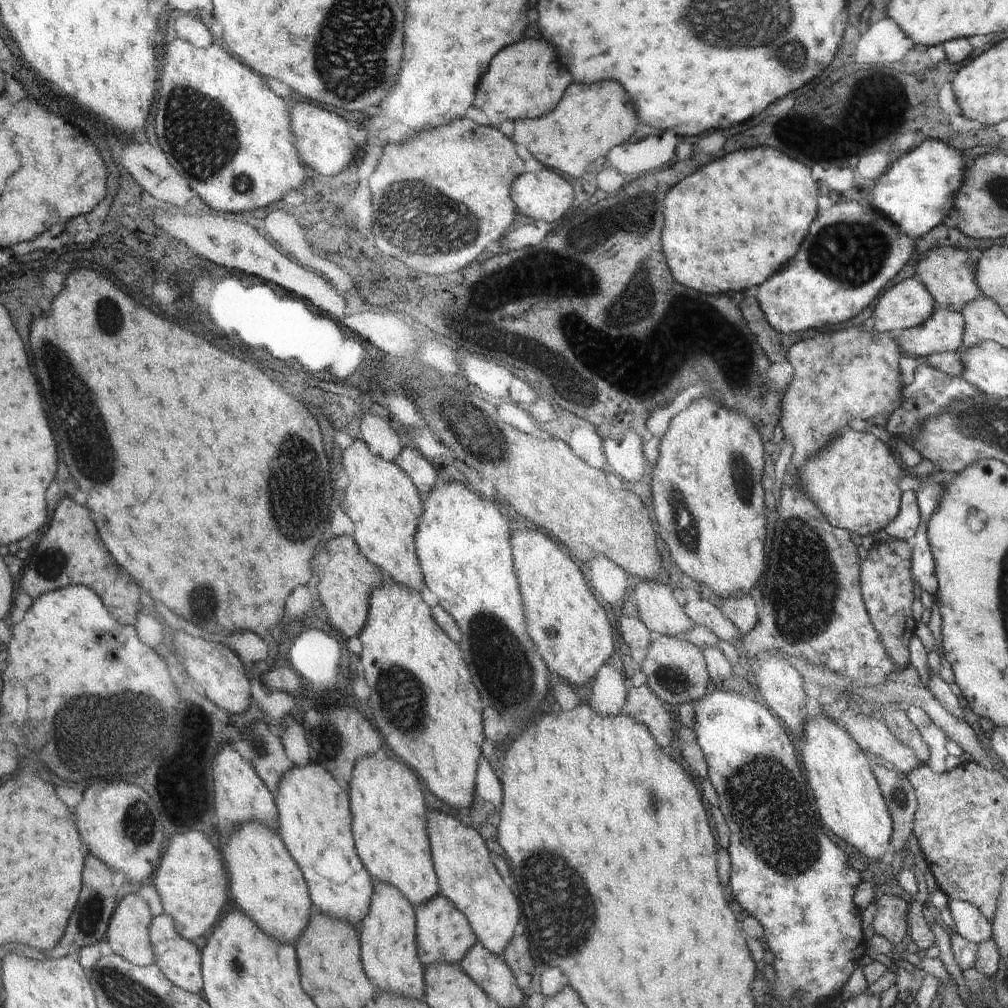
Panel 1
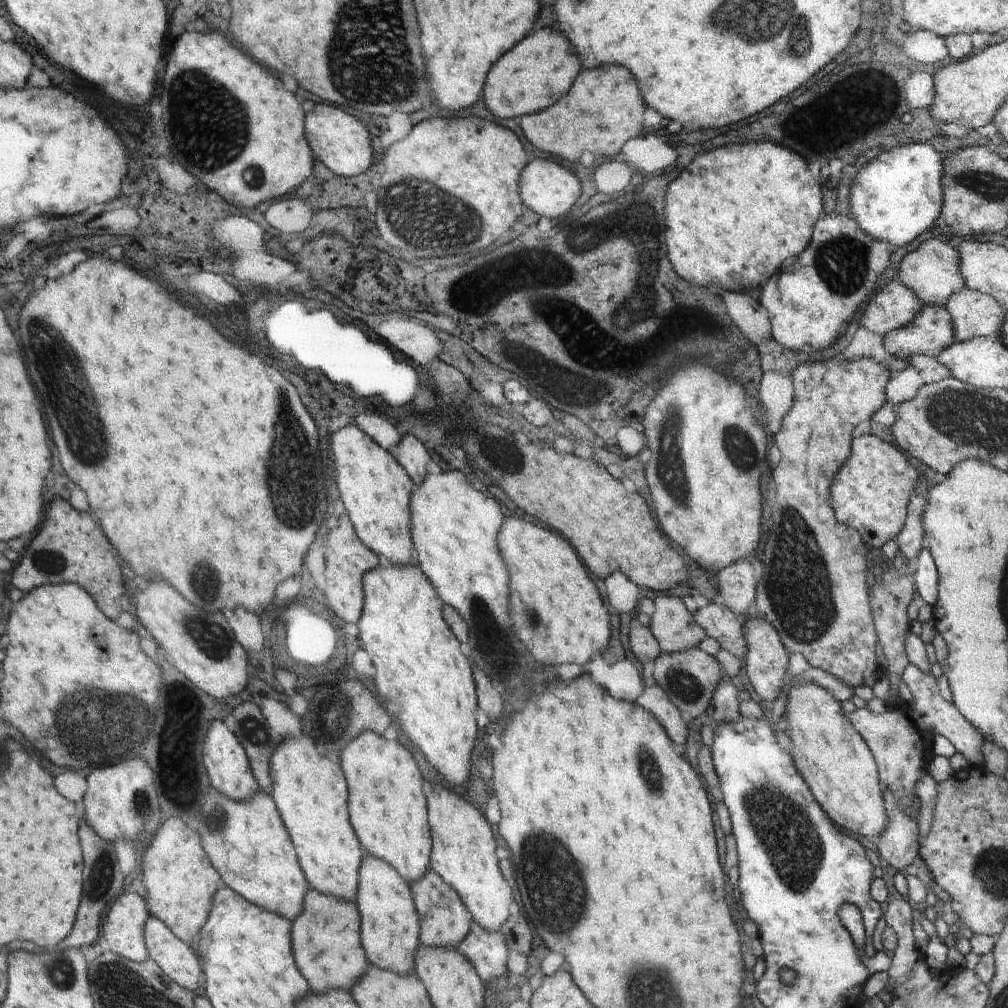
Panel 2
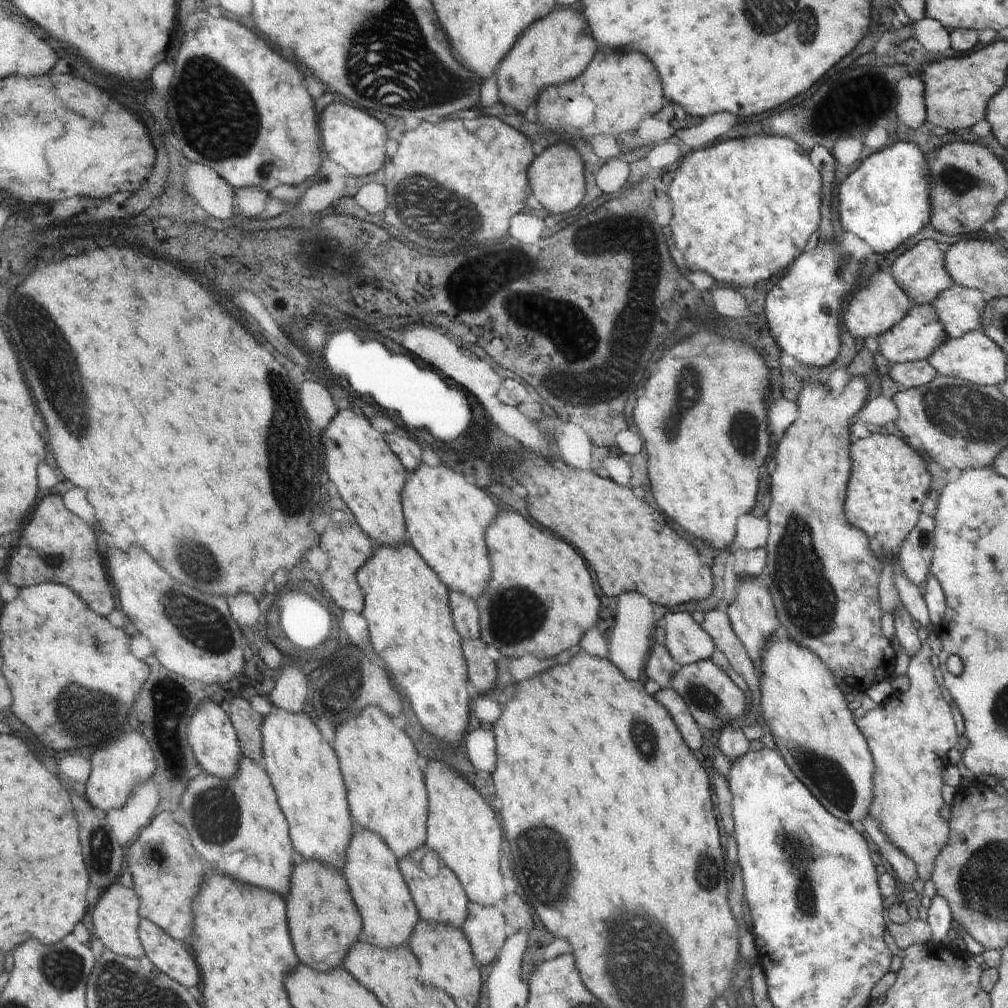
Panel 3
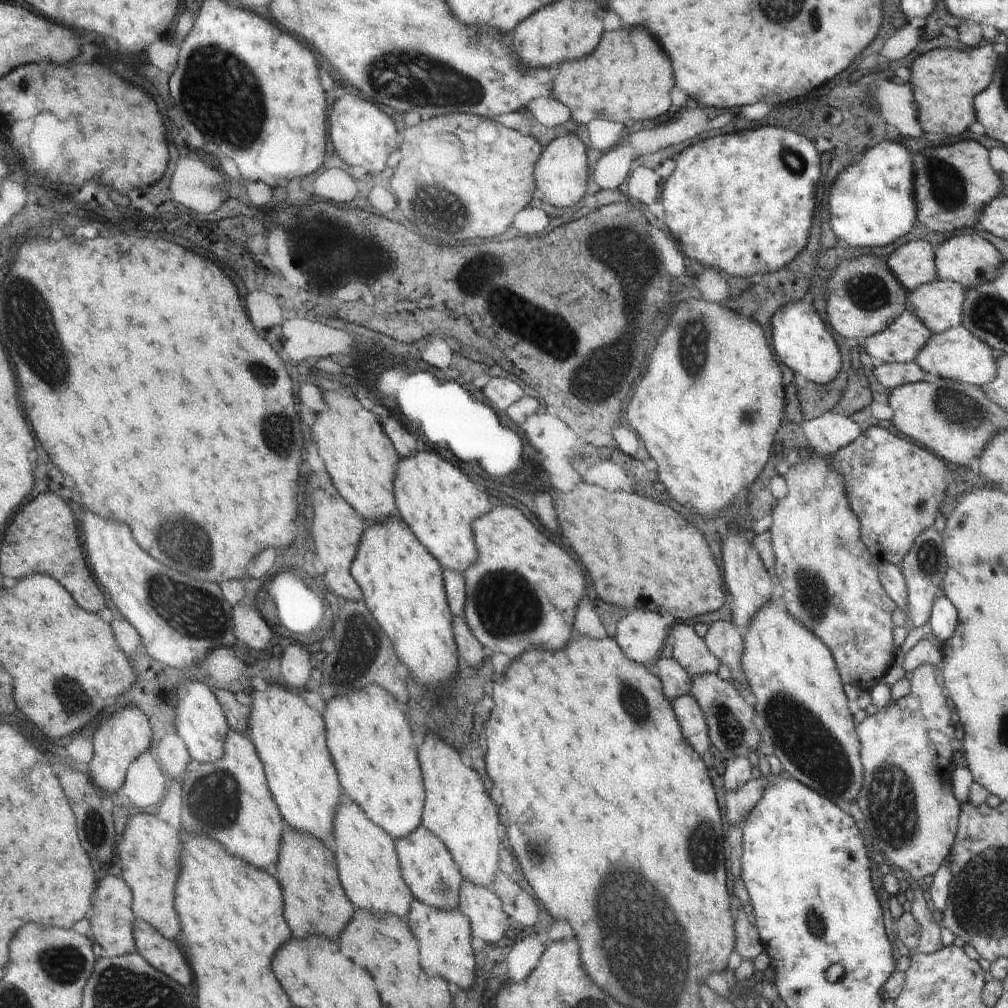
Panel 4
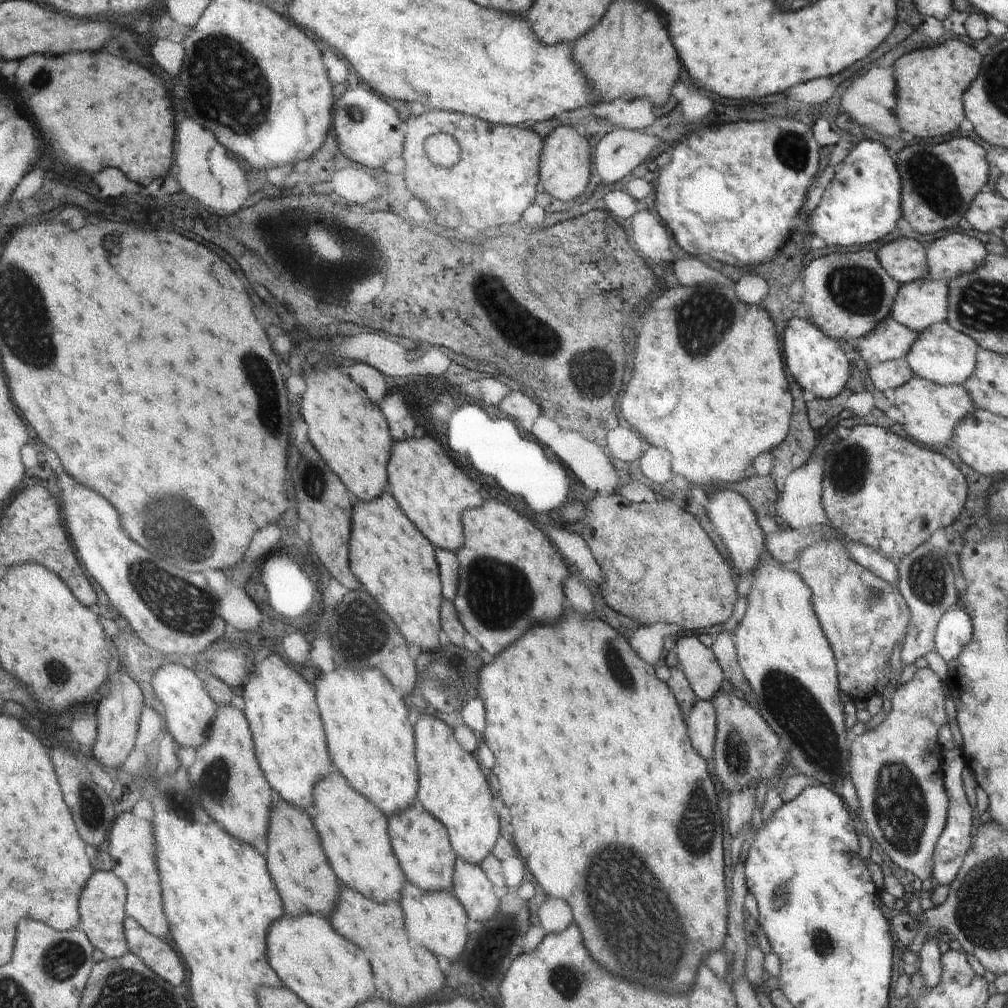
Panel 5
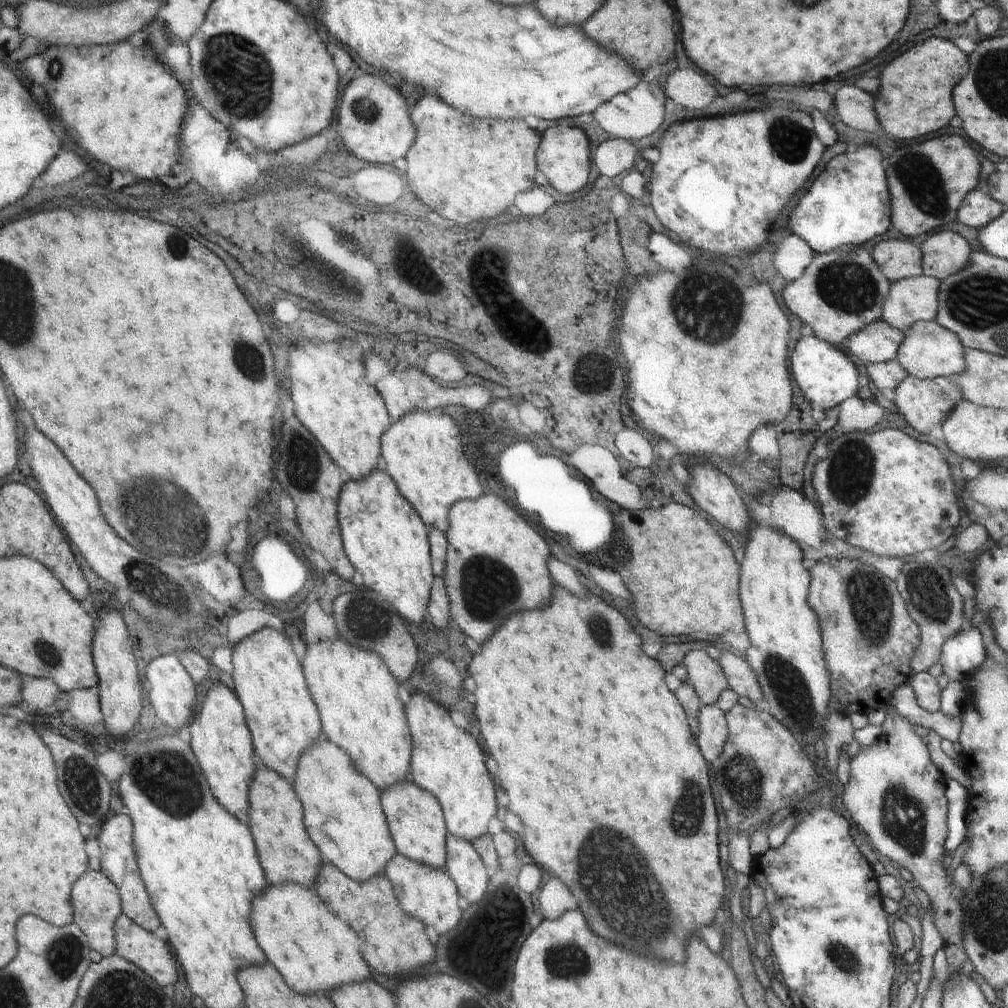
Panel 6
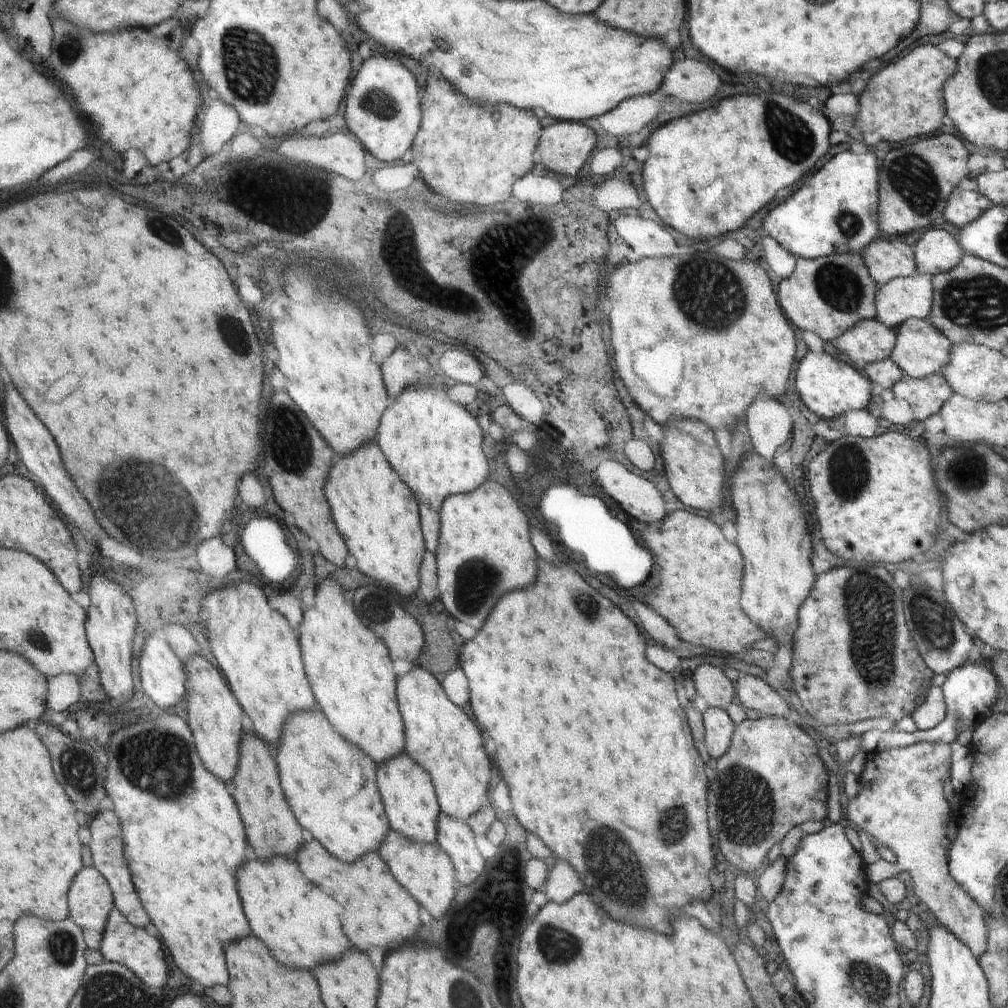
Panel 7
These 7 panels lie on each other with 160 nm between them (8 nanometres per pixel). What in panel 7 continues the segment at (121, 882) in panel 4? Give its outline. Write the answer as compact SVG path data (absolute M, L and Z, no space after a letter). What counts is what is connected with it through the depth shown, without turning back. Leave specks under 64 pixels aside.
M95 866L84 868L69 894L72 918L85 930L90 948L101 950L106 927L117 908L113 886Z

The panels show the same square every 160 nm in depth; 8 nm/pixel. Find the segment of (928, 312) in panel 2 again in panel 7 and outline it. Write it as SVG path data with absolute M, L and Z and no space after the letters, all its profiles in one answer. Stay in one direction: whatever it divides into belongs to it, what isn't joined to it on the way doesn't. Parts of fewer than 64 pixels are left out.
M874 318L858 321L837 338L835 346L849 362L864 370L866 365L890 357L896 340L896 331Z

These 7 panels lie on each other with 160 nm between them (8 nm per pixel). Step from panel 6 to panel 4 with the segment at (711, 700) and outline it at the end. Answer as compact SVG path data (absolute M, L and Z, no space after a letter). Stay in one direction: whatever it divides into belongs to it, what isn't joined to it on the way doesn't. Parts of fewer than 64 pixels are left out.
M676 624L671 630L669 642L673 645L673 658L691 679L705 674L717 674L721 664L693 626Z

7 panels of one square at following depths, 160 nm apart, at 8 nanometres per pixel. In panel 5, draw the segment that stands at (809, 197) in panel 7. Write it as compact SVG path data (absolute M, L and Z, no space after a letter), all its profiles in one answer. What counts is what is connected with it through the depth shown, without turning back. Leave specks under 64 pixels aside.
M862 140L836 166L834 178L810 216L810 230L828 246L872 244L890 234L901 219L902 188L888 148L876 140Z

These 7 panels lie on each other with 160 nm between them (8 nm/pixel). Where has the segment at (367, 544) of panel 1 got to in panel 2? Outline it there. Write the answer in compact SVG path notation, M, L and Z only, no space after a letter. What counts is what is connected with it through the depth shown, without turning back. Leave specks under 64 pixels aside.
M348 424L342 430L334 432L330 442L336 462L338 492L350 520L354 522L358 538L386 564L411 565L414 541L410 504L419 484L410 478L405 467L389 450L376 444L356 424Z

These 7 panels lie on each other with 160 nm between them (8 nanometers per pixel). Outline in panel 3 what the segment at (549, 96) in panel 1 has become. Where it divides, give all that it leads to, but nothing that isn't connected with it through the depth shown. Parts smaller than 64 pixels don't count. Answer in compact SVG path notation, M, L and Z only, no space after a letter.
M558 8L542 18L538 26L530 26L530 30L522 34L522 42L518 42L518 46L514 46L510 54L506 54L498 68L496 82L500 102L510 105L512 111L524 113L548 86L580 77L588 68L598 46L596 40L586 32L586 28L590 32L584 16L568 8Z

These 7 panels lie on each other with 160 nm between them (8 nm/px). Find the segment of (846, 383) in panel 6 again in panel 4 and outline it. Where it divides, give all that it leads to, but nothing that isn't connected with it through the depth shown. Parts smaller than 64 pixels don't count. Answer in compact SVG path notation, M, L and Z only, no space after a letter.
M798 301L776 311L772 316L772 342L778 358L795 373L816 384L830 384L840 372L840 352L826 328L824 320L818 316L818 302Z

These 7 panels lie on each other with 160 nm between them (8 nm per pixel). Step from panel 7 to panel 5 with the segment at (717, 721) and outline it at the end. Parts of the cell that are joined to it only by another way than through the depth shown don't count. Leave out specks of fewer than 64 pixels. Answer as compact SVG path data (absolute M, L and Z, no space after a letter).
M697 700L687 718L689 737L702 754L713 757L717 731L715 706L711 701Z

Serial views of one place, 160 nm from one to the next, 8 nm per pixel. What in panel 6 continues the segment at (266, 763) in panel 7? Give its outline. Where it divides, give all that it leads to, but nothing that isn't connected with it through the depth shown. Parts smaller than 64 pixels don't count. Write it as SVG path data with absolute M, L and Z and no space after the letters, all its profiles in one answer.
M259 764L250 786L247 820L257 842L257 854L266 878L275 885L298 883L310 886L320 868L320 852L304 828L304 806L292 788L294 786L290 780Z

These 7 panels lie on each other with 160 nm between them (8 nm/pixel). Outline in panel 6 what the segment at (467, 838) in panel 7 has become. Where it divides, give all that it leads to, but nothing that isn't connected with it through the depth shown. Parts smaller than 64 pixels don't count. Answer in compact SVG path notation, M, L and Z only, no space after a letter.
M448 834L446 850L448 860L445 870L457 883L461 895L468 902L480 902L480 898L486 894L490 872L474 845L465 838Z

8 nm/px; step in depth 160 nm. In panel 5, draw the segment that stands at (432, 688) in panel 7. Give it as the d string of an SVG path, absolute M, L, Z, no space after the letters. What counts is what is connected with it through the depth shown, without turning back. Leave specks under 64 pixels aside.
M417 714L417 761L421 774L416 800L448 828L458 858L479 865L492 853L500 834L498 816L492 810L488 782L472 753L464 752L444 721L429 714Z

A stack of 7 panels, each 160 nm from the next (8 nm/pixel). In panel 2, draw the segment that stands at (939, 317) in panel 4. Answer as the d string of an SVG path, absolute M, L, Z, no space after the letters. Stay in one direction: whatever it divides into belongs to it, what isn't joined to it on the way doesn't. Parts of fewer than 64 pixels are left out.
M966 285L945 307L953 317L958 342L974 337L1000 337L1007 312L993 296Z

